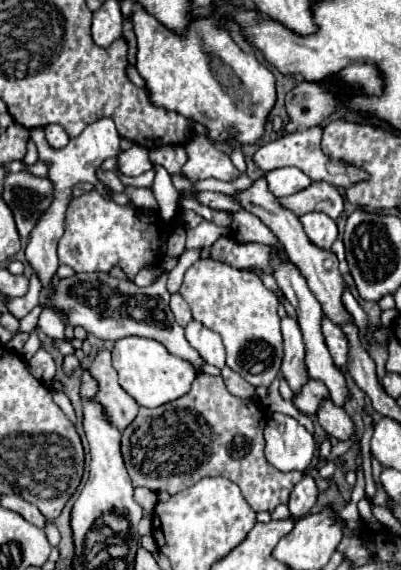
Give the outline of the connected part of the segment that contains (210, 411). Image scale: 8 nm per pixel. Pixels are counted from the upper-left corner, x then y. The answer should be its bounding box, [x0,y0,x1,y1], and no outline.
[121,374,303,512]

